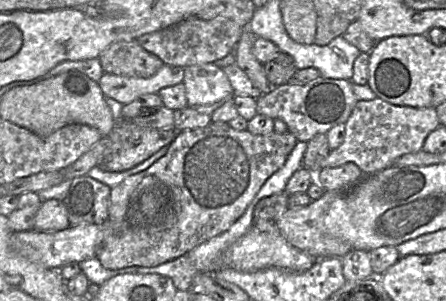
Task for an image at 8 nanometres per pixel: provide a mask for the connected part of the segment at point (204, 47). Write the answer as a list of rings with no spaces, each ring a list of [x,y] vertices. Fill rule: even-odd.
[[[191,16],[164,29],[144,34],[136,41],[143,49],[159,57],[165,65],[184,68],[190,65],[213,63],[232,53],[243,30],[242,25],[229,18],[203,20]]]

